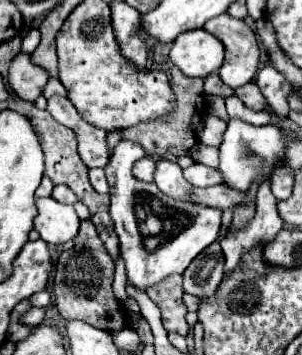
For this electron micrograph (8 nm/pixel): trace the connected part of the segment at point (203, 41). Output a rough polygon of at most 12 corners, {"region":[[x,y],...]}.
{"region":[[207,30],[179,34],[169,60],[189,78],[223,64]]}

